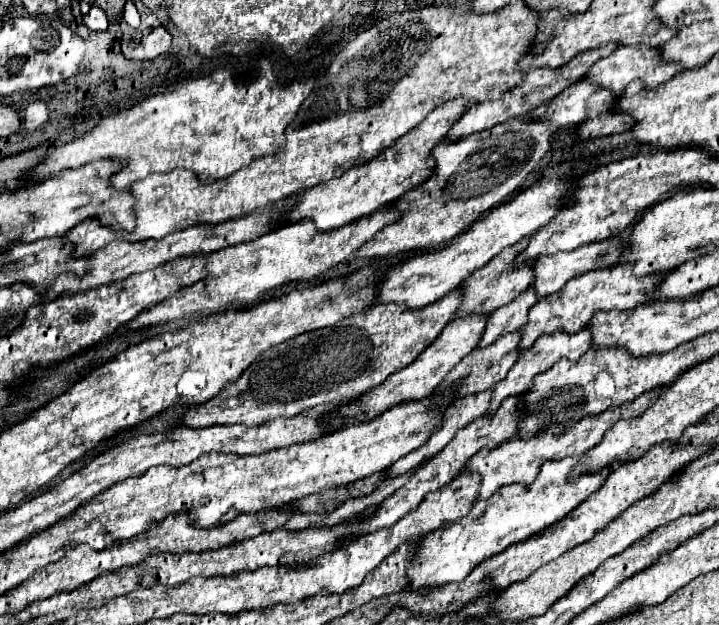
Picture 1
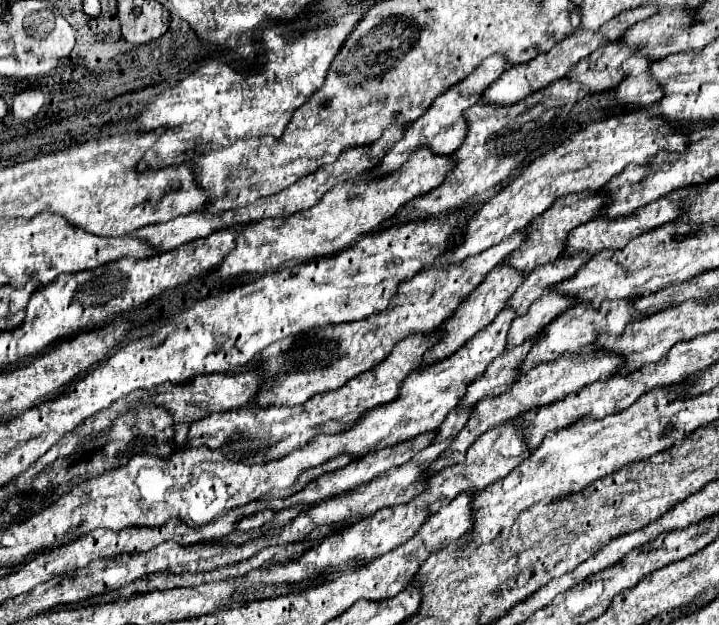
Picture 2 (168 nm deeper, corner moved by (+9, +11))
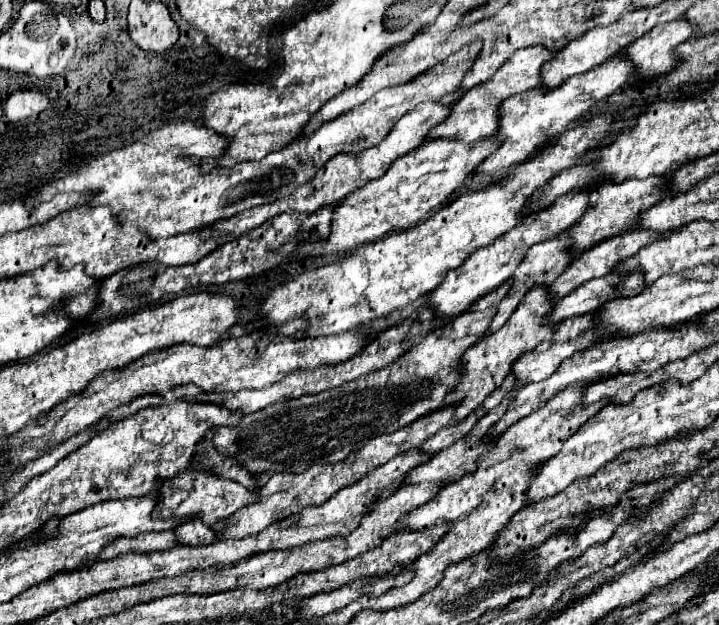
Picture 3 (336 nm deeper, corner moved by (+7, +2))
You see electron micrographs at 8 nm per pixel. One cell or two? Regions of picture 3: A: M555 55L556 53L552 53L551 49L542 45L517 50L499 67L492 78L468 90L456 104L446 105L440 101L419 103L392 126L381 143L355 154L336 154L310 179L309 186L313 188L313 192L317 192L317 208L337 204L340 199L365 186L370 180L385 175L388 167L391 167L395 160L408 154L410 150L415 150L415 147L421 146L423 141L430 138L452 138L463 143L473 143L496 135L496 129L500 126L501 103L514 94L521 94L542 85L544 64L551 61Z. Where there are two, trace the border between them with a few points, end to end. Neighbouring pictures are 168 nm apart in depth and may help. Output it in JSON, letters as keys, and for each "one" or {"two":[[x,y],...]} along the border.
{"A":{"two":[[452,105],[451,112],[429,131],[427,134],[428,138]]}}

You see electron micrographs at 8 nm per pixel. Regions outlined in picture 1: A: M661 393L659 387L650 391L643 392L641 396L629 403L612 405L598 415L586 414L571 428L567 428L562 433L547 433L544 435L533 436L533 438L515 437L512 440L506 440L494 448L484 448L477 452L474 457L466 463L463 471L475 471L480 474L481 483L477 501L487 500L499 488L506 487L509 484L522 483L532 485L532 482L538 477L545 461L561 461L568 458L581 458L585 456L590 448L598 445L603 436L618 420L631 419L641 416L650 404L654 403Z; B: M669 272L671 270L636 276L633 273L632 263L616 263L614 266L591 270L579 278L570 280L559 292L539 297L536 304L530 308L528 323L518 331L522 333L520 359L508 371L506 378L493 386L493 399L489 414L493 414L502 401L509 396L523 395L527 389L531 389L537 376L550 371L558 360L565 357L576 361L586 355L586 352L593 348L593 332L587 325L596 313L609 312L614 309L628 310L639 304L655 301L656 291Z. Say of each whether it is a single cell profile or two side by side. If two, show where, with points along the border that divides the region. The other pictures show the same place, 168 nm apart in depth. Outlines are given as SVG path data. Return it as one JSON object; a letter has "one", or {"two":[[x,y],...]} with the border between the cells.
{"A":"one","B":{"two":[[587,327],[574,333],[560,328],[542,333],[529,347],[521,351]]}}

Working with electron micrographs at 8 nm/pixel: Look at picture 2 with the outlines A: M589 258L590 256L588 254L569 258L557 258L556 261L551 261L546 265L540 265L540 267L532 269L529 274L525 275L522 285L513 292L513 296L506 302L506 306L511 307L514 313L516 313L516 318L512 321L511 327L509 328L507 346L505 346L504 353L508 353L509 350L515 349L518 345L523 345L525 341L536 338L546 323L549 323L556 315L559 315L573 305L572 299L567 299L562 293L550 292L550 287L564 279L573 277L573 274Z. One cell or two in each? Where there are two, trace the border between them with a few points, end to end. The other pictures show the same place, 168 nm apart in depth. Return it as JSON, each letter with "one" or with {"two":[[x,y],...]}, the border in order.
{"A":{"two":[[548,290],[545,294],[539,296],[523,314],[516,316]]}}

